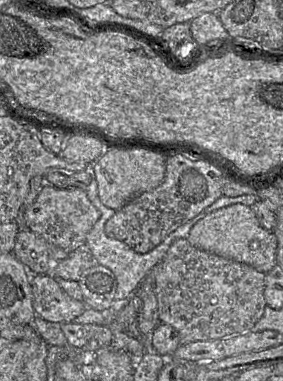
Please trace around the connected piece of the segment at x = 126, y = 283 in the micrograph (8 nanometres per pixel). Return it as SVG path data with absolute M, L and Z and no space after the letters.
M92 179L92 181L88 184L85 189L86 194L91 201L91 203L98 209L100 212L100 218L94 224L91 231L87 235L86 247L89 249L91 254L93 255L97 264L105 266L109 268L115 275L117 282L117 290L115 293L116 302L127 302L133 296L133 294L138 290L143 281L151 274L151 271L164 259L167 254L169 248L172 244L181 239L187 239L190 230L204 217L213 213L214 211L221 209L223 207L227 207L233 204L243 204L251 207L254 205L258 198L254 195L241 195L237 197L226 197L221 196L214 203L204 209L199 215L185 223L184 225L177 228L171 234L169 234L158 246L156 246L153 250L149 251L145 254L140 254L131 249L124 242L117 240L115 238L109 237L105 232L105 225L107 221L115 214L115 210L110 209L102 204L99 199L98 191L97 191L97 183Z

